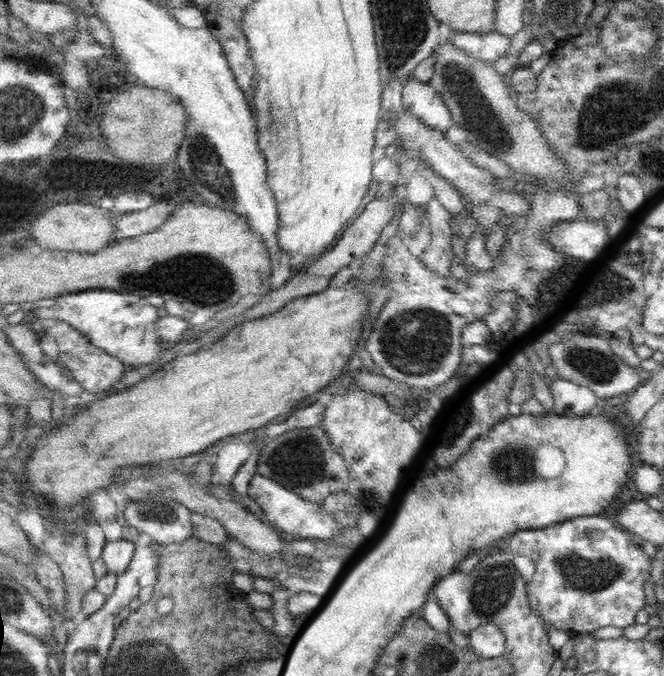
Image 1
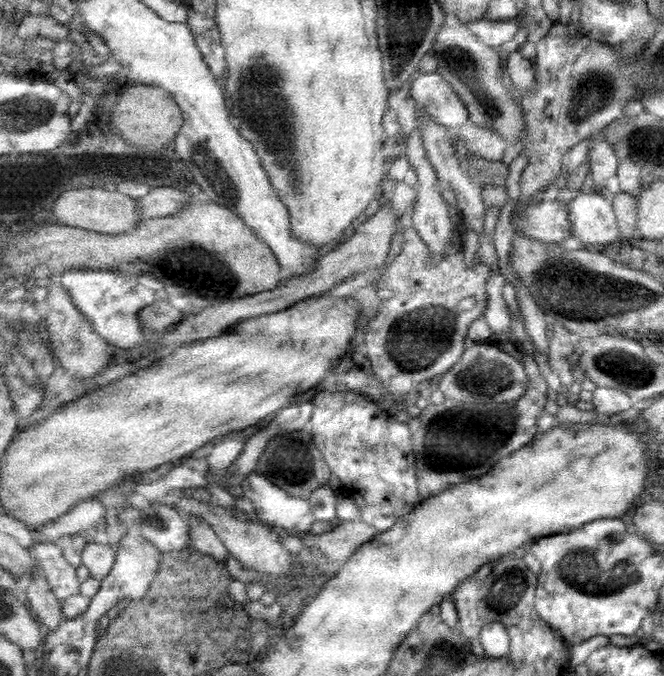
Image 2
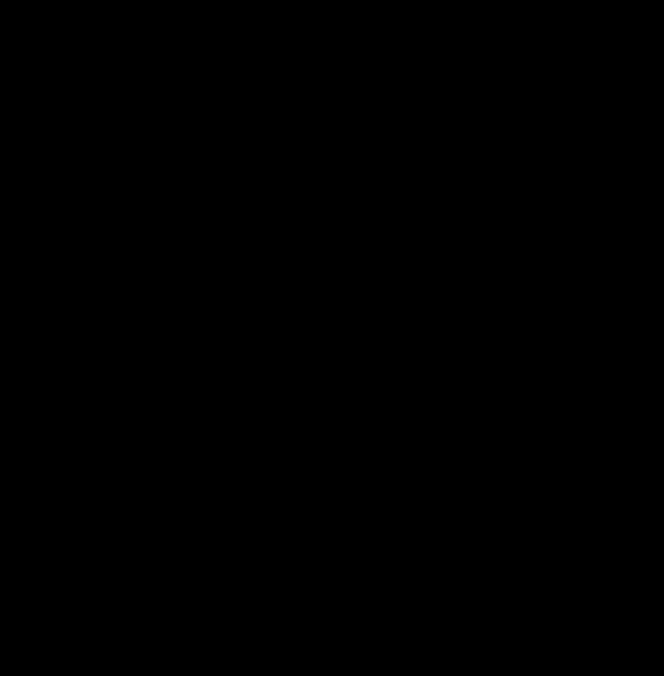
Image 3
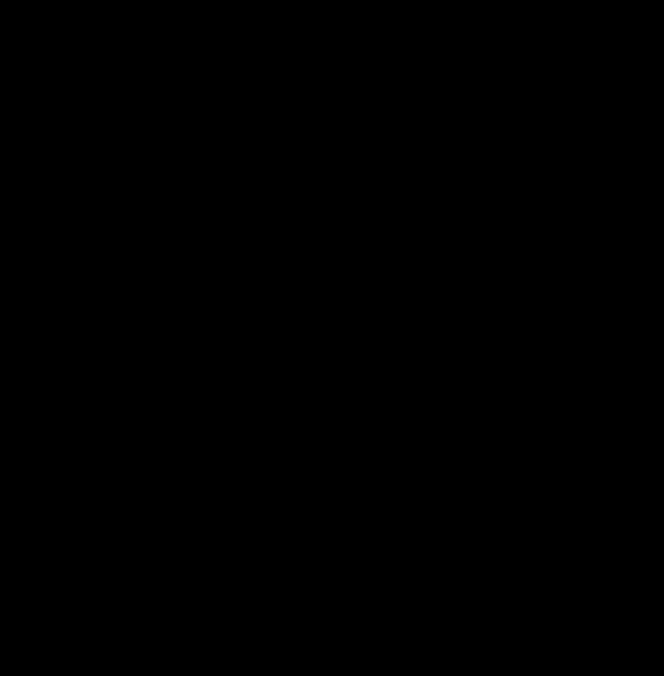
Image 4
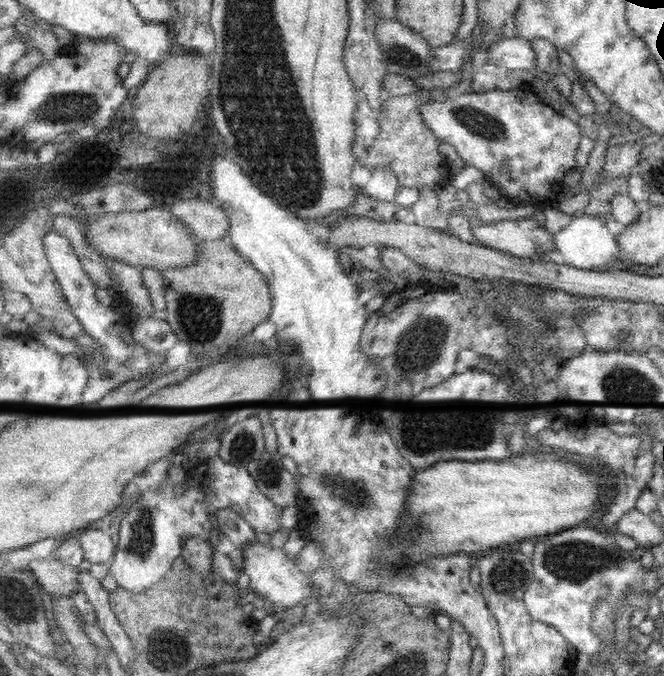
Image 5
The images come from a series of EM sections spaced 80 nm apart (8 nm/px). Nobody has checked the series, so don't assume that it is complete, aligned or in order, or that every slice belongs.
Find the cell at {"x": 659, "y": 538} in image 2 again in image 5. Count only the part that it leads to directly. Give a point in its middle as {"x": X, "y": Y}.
{"x": 641, "y": 527}

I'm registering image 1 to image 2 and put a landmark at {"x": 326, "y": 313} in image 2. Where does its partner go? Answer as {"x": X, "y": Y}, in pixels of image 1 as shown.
{"x": 318, "y": 314}

